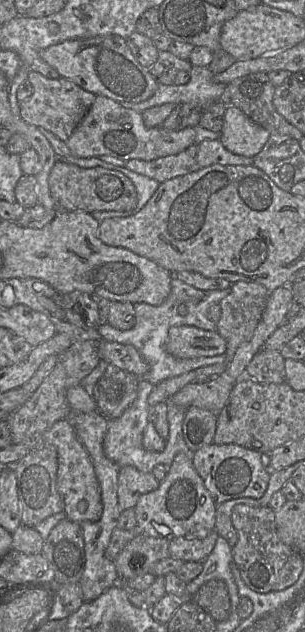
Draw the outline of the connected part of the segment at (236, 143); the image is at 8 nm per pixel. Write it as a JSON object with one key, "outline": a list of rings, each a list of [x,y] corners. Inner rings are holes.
{"outline":[[[227,106],[219,135],[227,150],[253,158],[262,150],[270,135],[267,129],[252,121],[242,110]]]}

